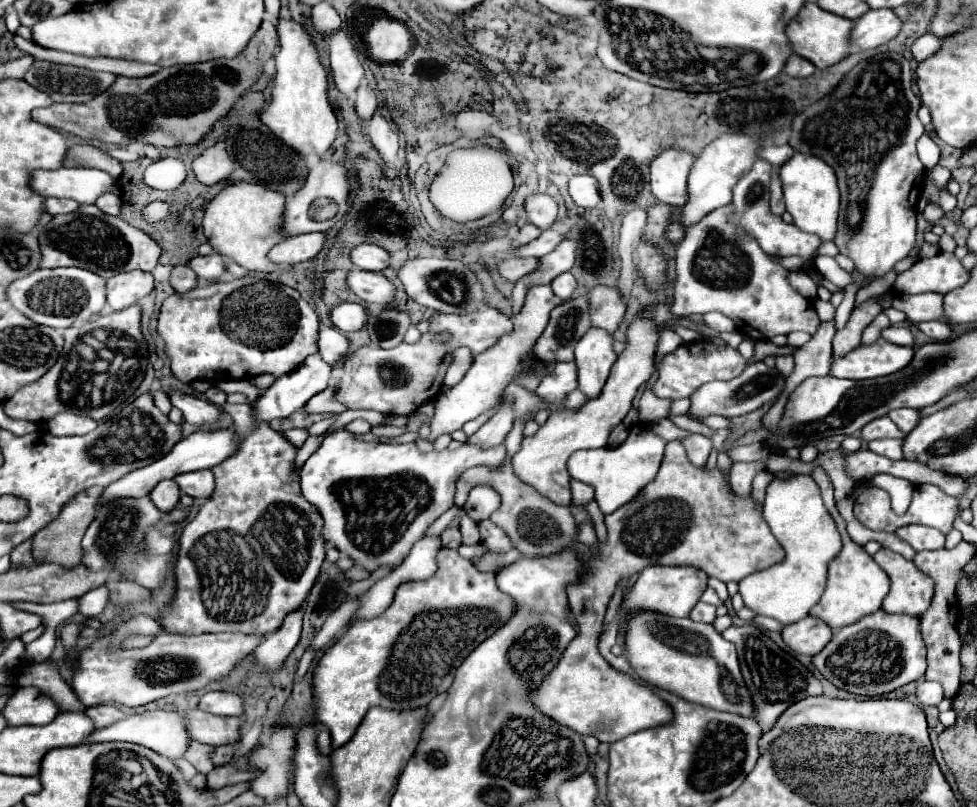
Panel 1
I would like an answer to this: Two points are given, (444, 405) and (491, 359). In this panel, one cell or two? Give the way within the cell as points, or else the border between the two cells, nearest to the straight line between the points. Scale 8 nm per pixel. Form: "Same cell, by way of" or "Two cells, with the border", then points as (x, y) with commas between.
Same cell, by way of (446, 404)

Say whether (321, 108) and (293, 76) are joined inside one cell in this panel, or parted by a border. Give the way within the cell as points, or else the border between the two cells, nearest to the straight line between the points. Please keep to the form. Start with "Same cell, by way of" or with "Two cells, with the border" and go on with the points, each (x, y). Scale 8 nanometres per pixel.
Same cell, by way of (297, 98)

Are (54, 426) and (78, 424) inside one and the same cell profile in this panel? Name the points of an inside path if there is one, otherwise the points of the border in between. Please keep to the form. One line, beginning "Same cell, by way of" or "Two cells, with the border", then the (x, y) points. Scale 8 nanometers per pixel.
Same cell, by way of (66, 423)

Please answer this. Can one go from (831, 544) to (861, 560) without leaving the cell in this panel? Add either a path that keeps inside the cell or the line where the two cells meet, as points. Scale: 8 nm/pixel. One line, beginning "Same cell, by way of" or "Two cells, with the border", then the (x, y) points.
Two cells, with the border (820, 600), (826, 589), (829, 563), (842, 549), (841, 534), (837, 529), (835, 520), (831, 517), (823, 503), (821, 491)

